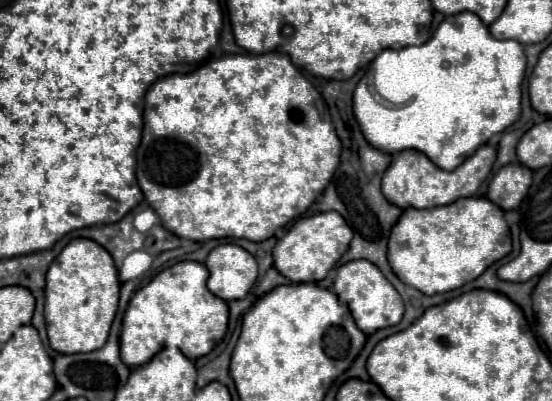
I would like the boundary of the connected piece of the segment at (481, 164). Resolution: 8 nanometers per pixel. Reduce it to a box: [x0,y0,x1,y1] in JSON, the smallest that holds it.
[384,144,496,210]

